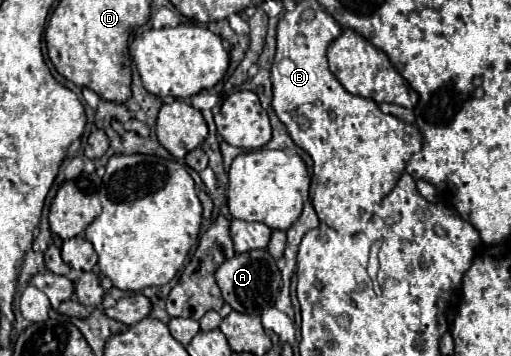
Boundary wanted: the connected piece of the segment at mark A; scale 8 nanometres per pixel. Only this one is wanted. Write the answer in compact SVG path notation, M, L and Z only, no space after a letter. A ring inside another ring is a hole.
M255 249L227 259L217 269L215 281L223 293L225 303L229 303L231 309L239 313L249 313L249 315L261 315L267 307L275 303L275 295L281 287L281 273L267 249Z

